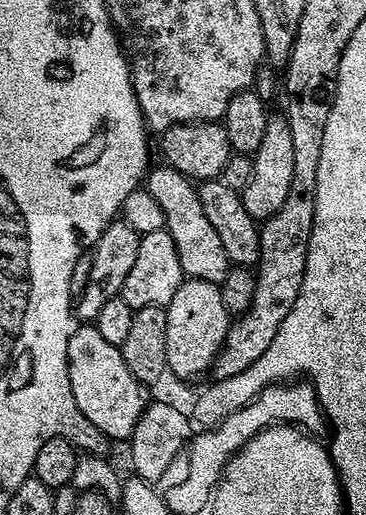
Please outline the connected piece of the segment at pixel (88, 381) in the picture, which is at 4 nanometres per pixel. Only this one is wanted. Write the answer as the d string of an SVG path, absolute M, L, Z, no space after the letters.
M78 325L68 341L68 365L72 397L76 397L80 413L84 413L84 417L88 417L108 439L129 440L148 406L148 398L147 388L134 376L132 369L128 369L122 349L112 345L112 341L104 341L97 326Z

